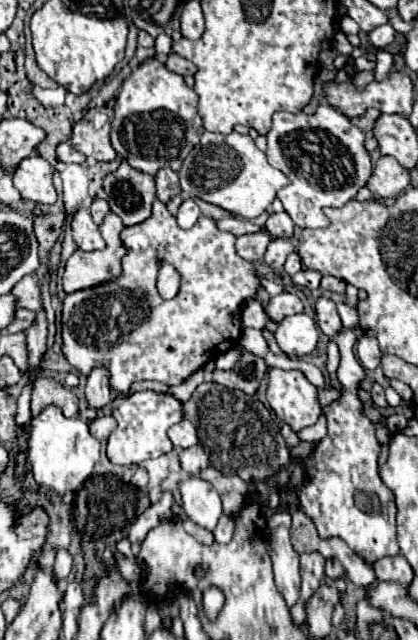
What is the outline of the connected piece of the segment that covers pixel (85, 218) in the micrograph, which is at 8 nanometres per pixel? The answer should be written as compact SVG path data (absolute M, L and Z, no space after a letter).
M82 208L74 214L72 220L72 232L74 232L74 242L78 244L80 250L104 250L104 238L100 234L100 228L92 222L90 210Z

